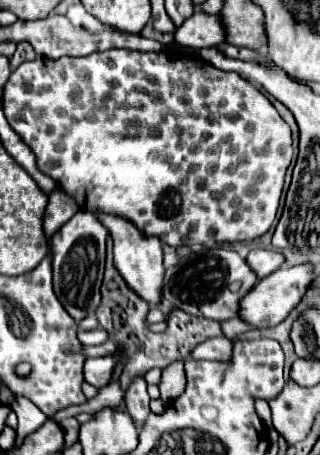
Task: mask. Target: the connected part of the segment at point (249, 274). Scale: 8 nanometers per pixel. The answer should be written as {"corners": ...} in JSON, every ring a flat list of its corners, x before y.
{"corners":[[204,248,198,254,192,252,188,256,182,256,176,266,166,270,164,298,188,314,224,322,240,316,240,300,256,282,258,276,248,266,246,258,240,256,236,250]]}

